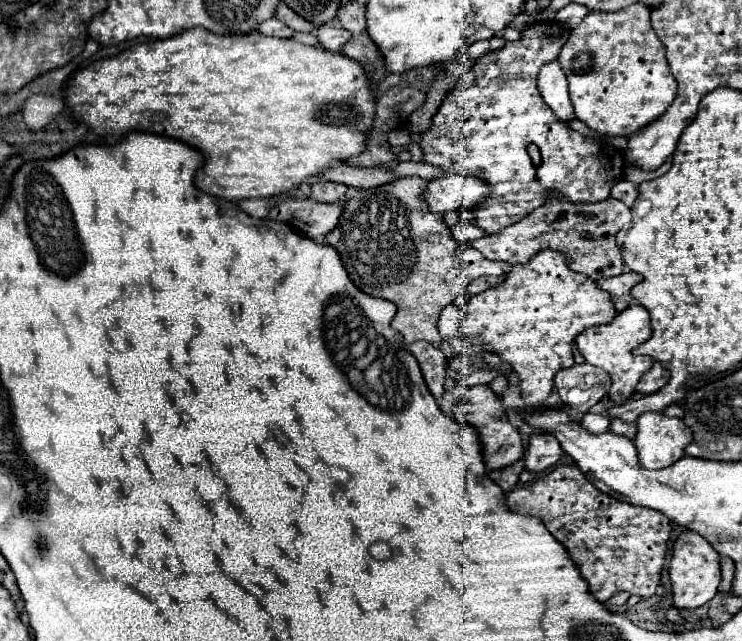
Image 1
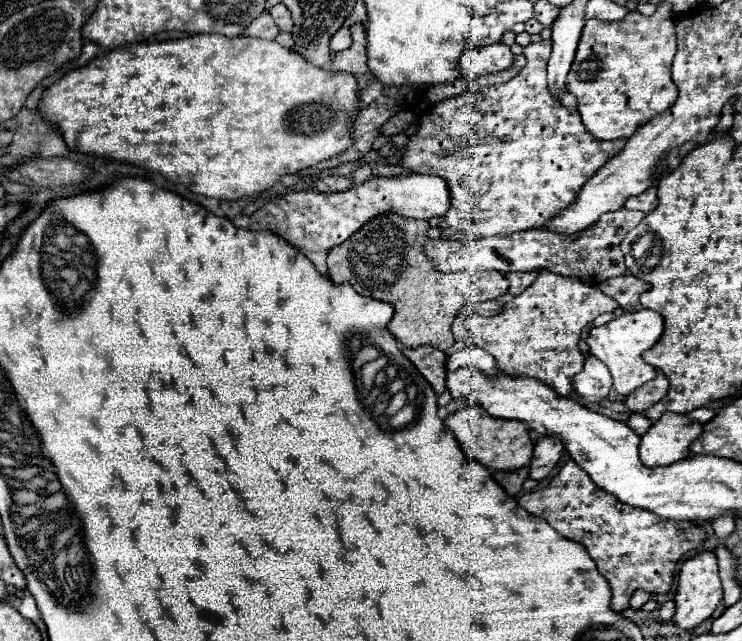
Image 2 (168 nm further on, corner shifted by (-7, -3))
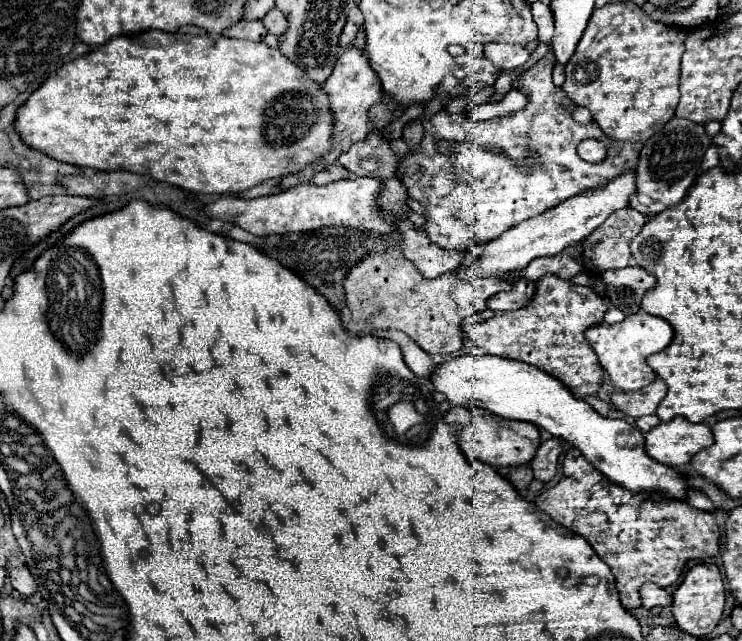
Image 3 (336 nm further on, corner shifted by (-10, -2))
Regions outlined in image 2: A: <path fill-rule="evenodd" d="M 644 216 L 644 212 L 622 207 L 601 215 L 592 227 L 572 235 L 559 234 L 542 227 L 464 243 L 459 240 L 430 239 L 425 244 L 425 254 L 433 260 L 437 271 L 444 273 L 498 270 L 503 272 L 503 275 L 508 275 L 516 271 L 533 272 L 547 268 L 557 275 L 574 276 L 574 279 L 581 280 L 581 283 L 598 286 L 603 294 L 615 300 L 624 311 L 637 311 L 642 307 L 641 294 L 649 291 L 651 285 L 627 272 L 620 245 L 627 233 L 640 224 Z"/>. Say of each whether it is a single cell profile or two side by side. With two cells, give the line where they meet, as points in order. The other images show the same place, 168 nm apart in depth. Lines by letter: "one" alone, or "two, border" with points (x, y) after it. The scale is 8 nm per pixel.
A: two, border (627, 272), (616, 277), (604, 279), (597, 285)

